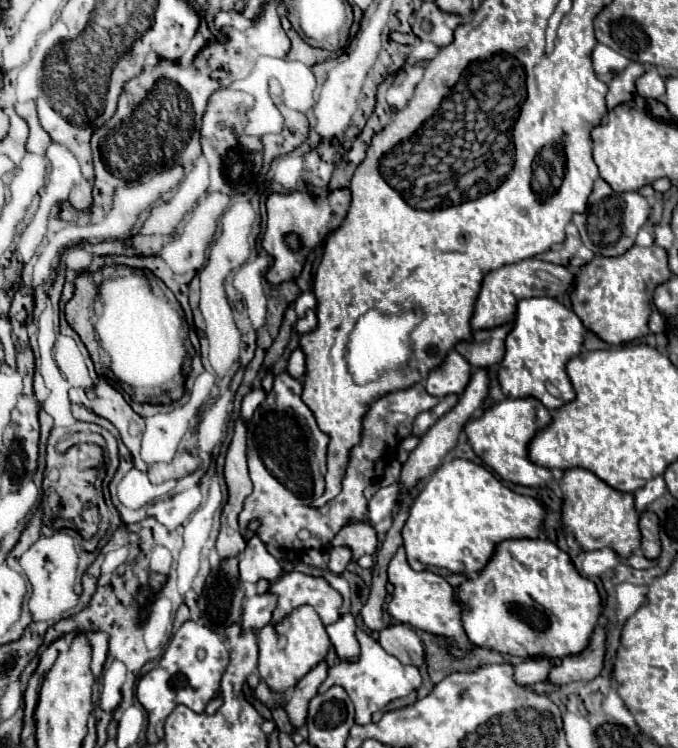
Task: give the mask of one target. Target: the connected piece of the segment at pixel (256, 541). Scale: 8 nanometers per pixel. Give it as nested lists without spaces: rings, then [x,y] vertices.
[[[254,535],[246,549],[240,553],[240,579],[256,583],[260,579],[276,579],[282,567],[276,557],[272,557],[258,535]]]

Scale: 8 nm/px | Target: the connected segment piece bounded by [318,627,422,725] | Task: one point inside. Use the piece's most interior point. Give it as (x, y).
(375, 678)

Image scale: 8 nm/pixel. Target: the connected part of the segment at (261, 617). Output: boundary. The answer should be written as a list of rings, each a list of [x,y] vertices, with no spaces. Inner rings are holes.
[[[266,591],[264,595],[248,597],[242,613],[242,627],[244,629],[260,629],[272,619],[272,611],[276,607],[278,595]]]

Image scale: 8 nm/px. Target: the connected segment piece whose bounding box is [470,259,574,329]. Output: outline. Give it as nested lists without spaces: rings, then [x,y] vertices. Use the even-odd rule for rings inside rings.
[[[522,259],[518,263],[504,265],[500,269],[490,271],[482,279],[482,289],[478,293],[474,313],[472,313],[472,329],[492,329],[502,325],[514,317],[516,303],[526,297],[558,297],[570,289],[574,281],[574,273],[564,265],[546,263],[540,259]]]

